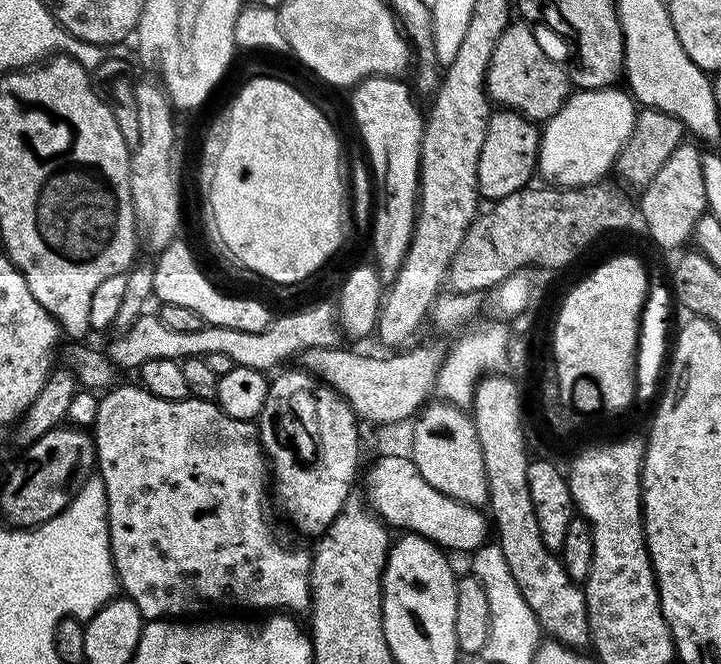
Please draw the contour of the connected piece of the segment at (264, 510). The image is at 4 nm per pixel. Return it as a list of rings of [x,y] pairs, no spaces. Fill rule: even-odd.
[[[135,383],[123,384],[105,391],[100,396],[98,418],[94,425],[94,464],[106,490],[112,561],[123,595],[135,602],[145,621],[188,618],[191,617],[188,616],[191,612],[224,607],[257,608],[258,611],[264,612],[263,614],[272,614],[277,610],[283,610],[288,614],[307,613],[312,607],[312,552],[304,548],[287,548],[276,541],[276,532],[272,529],[272,516],[268,513],[270,465],[260,444],[259,427],[251,420],[230,418],[220,409],[219,404],[210,400],[167,400],[150,394],[144,387]]]

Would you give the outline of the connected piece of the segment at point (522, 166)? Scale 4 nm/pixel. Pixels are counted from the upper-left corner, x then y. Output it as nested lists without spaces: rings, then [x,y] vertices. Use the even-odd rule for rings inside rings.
[[[497,109],[493,111],[489,115],[486,139],[482,144],[482,152],[478,158],[478,182],[479,182],[479,192],[481,197],[488,202],[495,202],[497,200],[502,199],[504,196],[508,196],[508,194],[512,194],[512,192],[516,192],[518,189],[522,189],[527,187],[533,180],[531,180],[532,176],[535,177],[538,163],[539,163],[539,150],[540,150],[540,137],[542,135],[541,129],[537,126],[537,123],[533,120],[526,119],[519,112],[513,112],[512,109]]]

